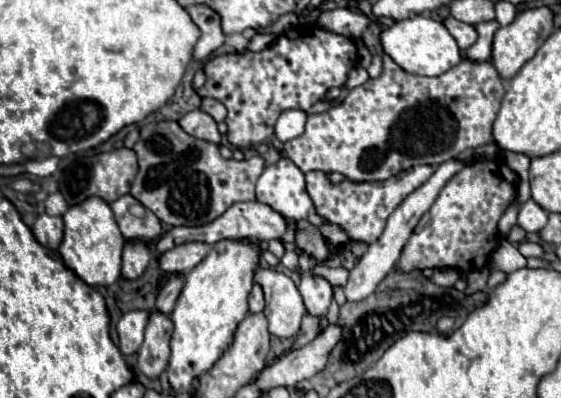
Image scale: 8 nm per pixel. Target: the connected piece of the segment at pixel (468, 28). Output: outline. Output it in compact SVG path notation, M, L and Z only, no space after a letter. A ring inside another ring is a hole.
M446 18L444 20L444 26L448 28L448 32L456 38L456 42L458 42L458 46L462 48L462 50L466 50L466 48L470 48L476 40L478 40L478 34L476 34L476 28L472 26L472 24L464 24L464 22L458 22L456 18Z

